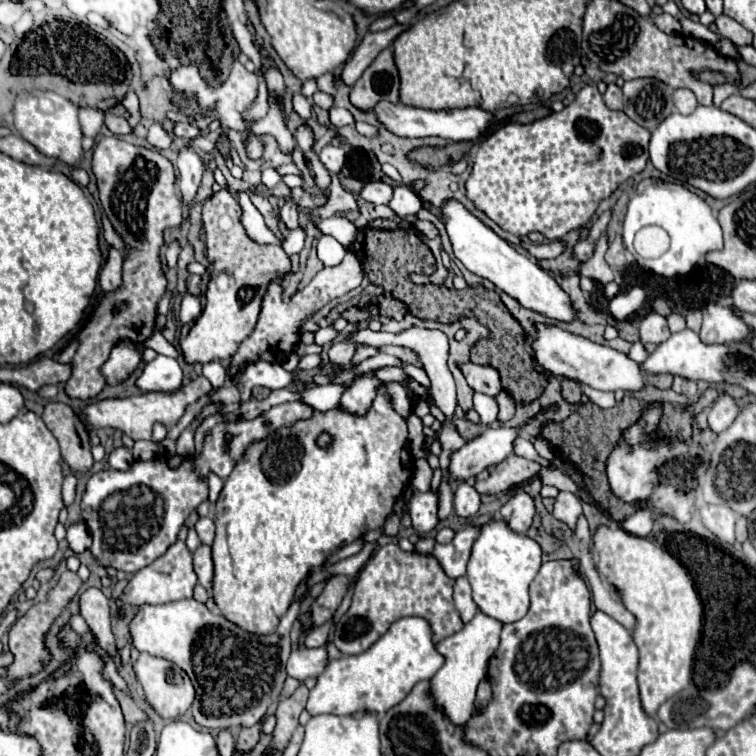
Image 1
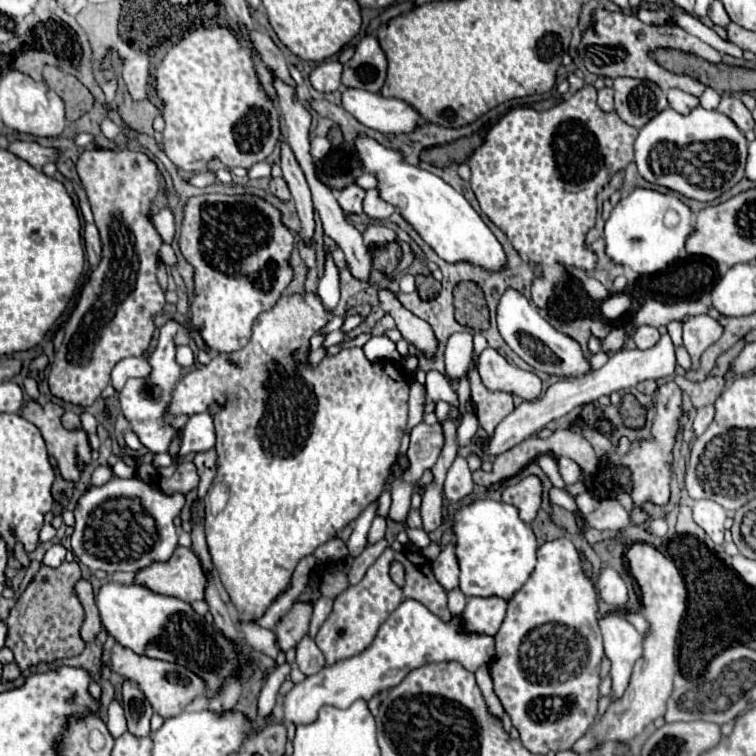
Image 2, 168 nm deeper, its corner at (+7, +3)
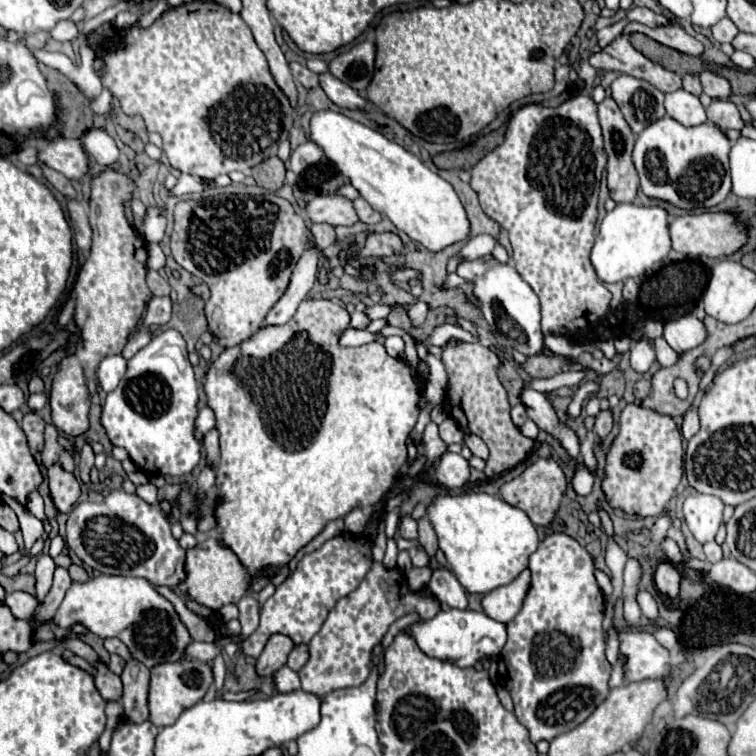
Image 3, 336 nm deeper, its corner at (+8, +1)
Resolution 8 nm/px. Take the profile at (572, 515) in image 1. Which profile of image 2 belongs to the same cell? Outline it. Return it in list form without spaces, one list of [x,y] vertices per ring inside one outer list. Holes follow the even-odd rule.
[[[561,537],[553,543],[545,543],[539,547],[537,551],[537,567],[533,571],[533,575],[529,577],[529,581],[515,593],[515,597],[509,601],[507,607],[507,615],[503,619],[503,625],[499,629],[499,633],[495,635],[495,655],[493,661],[489,663],[489,671],[495,683],[495,693],[501,699],[507,715],[511,717],[513,727],[519,731],[519,739],[521,743],[537,755],[547,755],[549,751],[563,751],[563,749],[571,749],[575,745],[577,739],[581,739],[589,727],[595,723],[597,719],[597,701],[599,701],[599,665],[603,659],[603,637],[597,625],[597,599],[595,599],[595,591],[593,591],[593,581],[583,573],[581,569],[581,559],[579,559],[579,551],[575,549],[575,545],[571,543],[569,537]]]

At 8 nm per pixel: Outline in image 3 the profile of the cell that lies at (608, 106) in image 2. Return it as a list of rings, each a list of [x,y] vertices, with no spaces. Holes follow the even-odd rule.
[[[606,97],[600,105],[598,105],[598,115],[600,115],[600,127],[602,127],[602,135],[604,135],[604,151],[608,155],[608,191],[610,197],[616,203],[632,203],[638,195],[638,173],[636,167],[632,163],[632,147],[634,147],[634,133],[628,127],[626,119],[622,117],[616,101],[612,97]]]

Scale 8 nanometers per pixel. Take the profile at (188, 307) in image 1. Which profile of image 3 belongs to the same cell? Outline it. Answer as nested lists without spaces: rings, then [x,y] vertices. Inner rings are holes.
[[[166,329],[128,361],[124,379],[104,399],[100,423],[110,443],[126,449],[140,471],[180,477],[200,461],[202,441],[194,435],[196,417],[198,383],[188,361],[186,341],[176,329]]]

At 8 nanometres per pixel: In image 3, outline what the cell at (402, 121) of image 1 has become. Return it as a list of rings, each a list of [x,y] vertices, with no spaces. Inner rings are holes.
[[[320,73],[320,87],[324,89],[324,93],[338,105],[338,107],[346,107],[346,109],[362,109],[366,99],[362,99],[352,87],[348,87],[346,83],[342,83],[340,79],[336,79],[330,73]]]

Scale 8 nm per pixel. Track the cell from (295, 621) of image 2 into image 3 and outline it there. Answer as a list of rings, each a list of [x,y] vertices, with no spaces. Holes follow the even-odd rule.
[[[272,635],[268,645],[264,647],[262,655],[256,659],[256,675],[260,677],[268,677],[274,675],[282,665],[286,665],[288,653],[292,651],[294,643],[292,639],[284,637],[284,635]]]

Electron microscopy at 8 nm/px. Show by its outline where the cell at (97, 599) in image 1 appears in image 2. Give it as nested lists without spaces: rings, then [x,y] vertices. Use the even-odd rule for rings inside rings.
[[[115,643],[113,651],[111,651],[111,661],[115,659],[115,671],[119,675],[123,675],[129,681],[135,681],[139,685],[139,689],[145,693],[147,701],[151,703],[153,711],[159,713],[161,717],[175,717],[179,715],[195,697],[199,697],[205,691],[203,681],[191,673],[189,669],[175,665],[175,663],[167,663],[167,661],[159,661],[159,659],[151,659],[145,655],[137,655],[131,649]]]

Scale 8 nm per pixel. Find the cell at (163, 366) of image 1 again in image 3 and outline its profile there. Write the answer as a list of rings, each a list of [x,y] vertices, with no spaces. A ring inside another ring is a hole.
[[[110,355],[104,357],[98,365],[98,383],[102,387],[102,391],[110,393],[116,389],[120,377],[126,371],[126,359],[122,355]]]

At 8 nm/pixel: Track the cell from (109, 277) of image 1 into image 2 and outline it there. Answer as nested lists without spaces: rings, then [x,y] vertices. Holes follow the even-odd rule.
[[[87,223],[85,225],[85,249],[87,249],[87,259],[91,267],[97,267],[101,261],[101,239],[99,231],[95,225]]]

